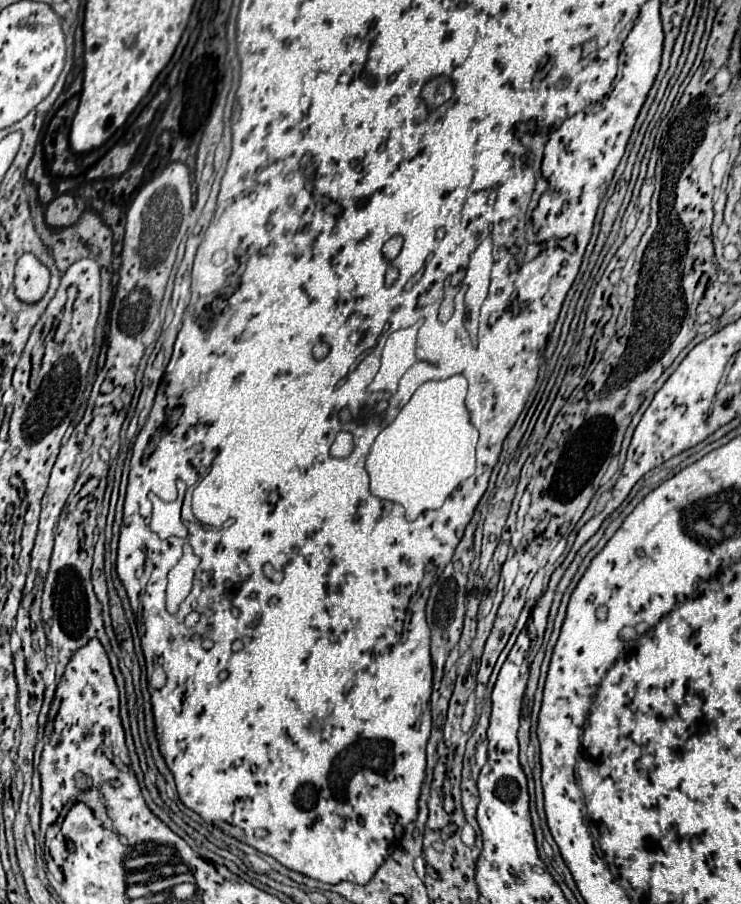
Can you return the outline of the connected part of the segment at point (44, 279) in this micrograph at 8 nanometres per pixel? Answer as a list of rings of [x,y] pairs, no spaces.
[[[30,252],[22,254],[16,262],[14,286],[22,302],[38,302],[48,290],[50,270]]]

